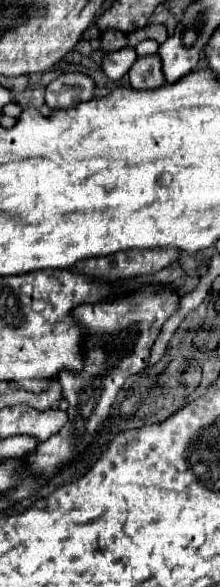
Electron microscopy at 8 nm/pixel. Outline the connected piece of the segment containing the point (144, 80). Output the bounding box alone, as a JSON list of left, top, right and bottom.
[129,55,165,89]

